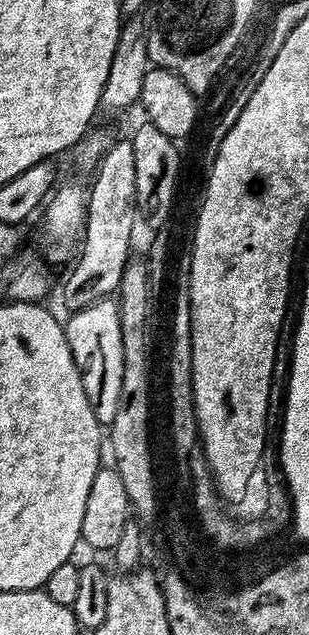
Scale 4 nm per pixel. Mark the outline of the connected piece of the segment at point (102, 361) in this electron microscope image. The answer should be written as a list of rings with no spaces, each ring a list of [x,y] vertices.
[[[116,300],[97,301],[85,309],[76,310],[70,321],[64,322],[67,343],[71,347],[71,355],[75,359],[77,369],[81,372],[83,391],[87,391],[87,399],[95,411],[102,426],[108,427],[115,419],[115,411],[119,407],[119,387],[123,387],[123,331],[119,325],[119,311]]]

